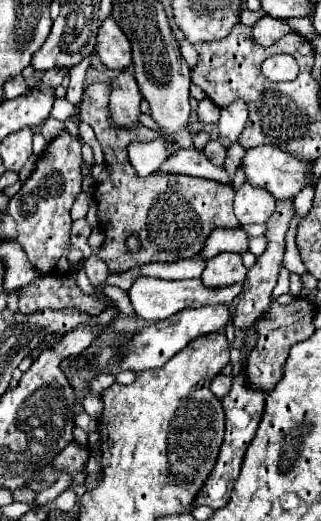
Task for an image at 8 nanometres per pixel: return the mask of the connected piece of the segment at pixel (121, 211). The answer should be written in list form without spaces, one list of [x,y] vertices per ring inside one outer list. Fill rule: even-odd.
[[[96,81],[90,87],[84,89],[82,107],[80,107],[80,121],[88,123],[102,149],[106,163],[110,167],[110,177],[96,185],[94,199],[98,203],[98,219],[100,227],[106,235],[104,243],[100,245],[98,257],[106,261],[112,257],[114,261],[114,273],[128,271],[132,267],[140,267],[146,263],[172,263],[178,259],[192,259],[196,257],[204,247],[206,239],[216,227],[224,229],[236,229],[240,221],[234,215],[232,201],[234,201],[234,189],[210,181],[210,179],[198,179],[188,175],[156,175],[150,177],[136,177],[128,155],[126,145],[128,141],[152,141],[158,137],[156,131],[148,127],[134,127],[134,129],[112,129],[108,121],[108,97],[112,93],[112,85],[108,81]],[[130,235],[136,235],[142,243],[142,249],[130,251],[126,241]]]

